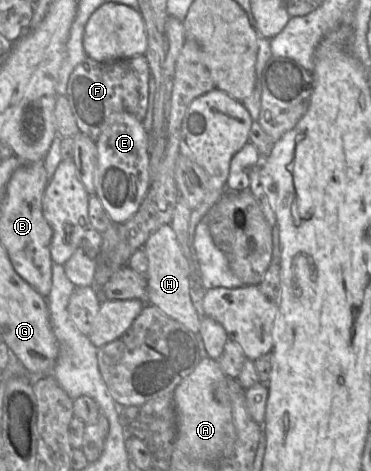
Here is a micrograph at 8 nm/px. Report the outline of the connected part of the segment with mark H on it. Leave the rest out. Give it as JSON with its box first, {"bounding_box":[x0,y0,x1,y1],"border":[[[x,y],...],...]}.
{"bounding_box":[143,225,201,334],"border":[[[170,225],[161,226],[145,242],[143,249],[148,259],[147,277],[147,303],[157,307],[166,316],[183,324],[195,334],[199,334],[201,312],[199,306],[195,306],[191,298],[191,268],[177,241],[176,234]]]}

